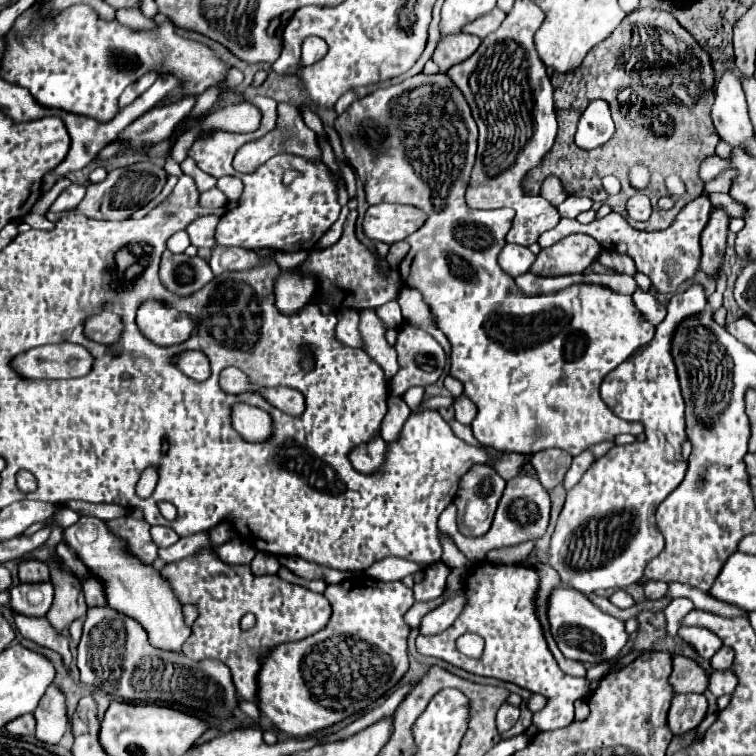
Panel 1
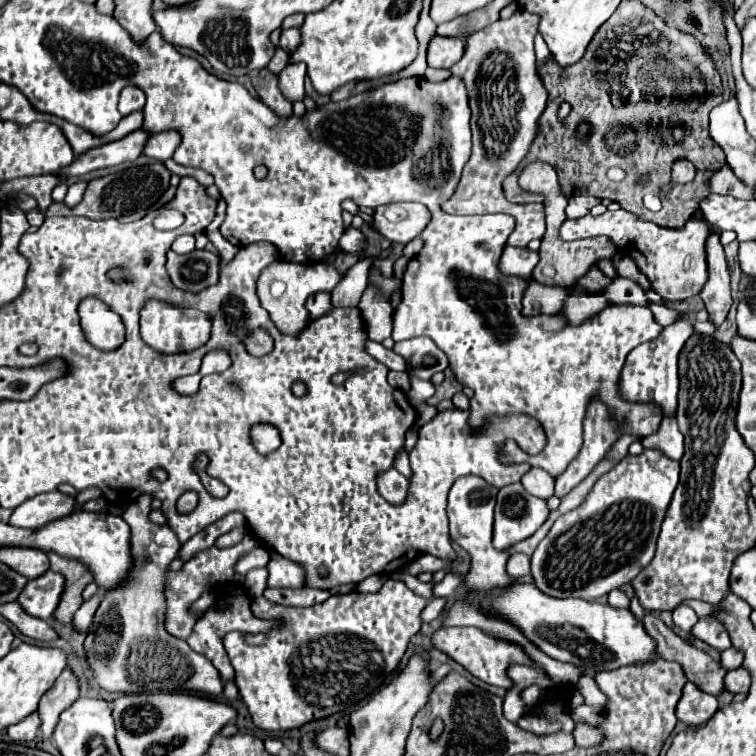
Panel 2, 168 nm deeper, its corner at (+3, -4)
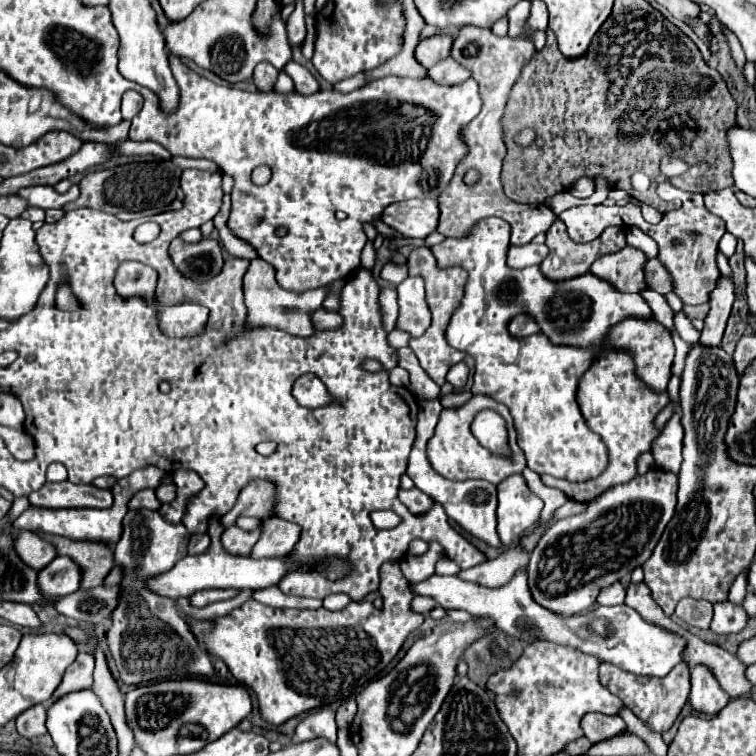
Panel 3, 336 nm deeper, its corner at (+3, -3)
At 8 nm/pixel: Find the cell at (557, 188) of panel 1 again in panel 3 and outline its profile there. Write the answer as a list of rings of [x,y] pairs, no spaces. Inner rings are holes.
[[[559,218],[551,225],[551,229],[547,231],[547,241],[545,245],[549,247],[549,255],[547,259],[541,263],[541,271],[545,277],[553,279],[553,281],[563,281],[563,279],[571,279],[571,277],[579,277],[583,273],[589,271],[591,263],[603,255],[621,251],[627,243],[625,243],[625,229],[623,227],[607,227],[599,239],[591,241],[591,243],[575,243],[571,241],[571,237],[567,235],[567,229],[563,225],[563,221]]]

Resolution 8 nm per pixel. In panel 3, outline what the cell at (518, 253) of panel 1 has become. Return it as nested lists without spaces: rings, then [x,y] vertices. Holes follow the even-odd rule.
[[[527,243],[527,245],[519,245],[519,247],[511,247],[509,255],[507,255],[507,265],[511,269],[525,269],[531,265],[541,265],[541,261],[547,257],[547,253],[549,253],[547,245]]]

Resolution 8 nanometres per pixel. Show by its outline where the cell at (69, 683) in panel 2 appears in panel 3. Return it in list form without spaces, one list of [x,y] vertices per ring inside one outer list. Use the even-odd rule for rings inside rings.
[[[79,653],[77,659],[73,661],[73,665],[67,669],[59,689],[55,691],[55,695],[51,697],[51,703],[55,699],[59,699],[61,695],[69,693],[69,691],[77,691],[77,689],[85,689],[93,685],[93,667],[95,667],[95,659],[89,653]]]

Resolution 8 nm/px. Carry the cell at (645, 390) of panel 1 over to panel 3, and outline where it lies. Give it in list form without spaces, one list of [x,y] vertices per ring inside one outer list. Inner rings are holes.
[[[651,469],[647,475],[637,475],[625,485],[615,485],[607,489],[595,501],[589,503],[585,513],[553,523],[541,535],[527,567],[527,579],[533,601],[543,605],[545,609],[551,609],[551,613],[559,613],[565,617],[587,613],[595,605],[595,599],[603,587],[619,581],[623,575],[631,573],[637,565],[643,565],[649,559],[665,525],[673,517],[675,505],[677,505],[677,475],[667,473],[663,469]]]

